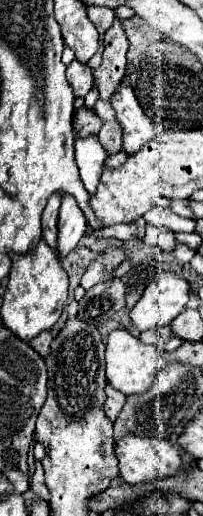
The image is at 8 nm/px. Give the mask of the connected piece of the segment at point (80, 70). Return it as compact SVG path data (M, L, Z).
M72 61L66 69L66 79L74 91L76 97L86 97L86 93L92 89L94 85L94 77L92 77L92 69L86 63L80 61Z

